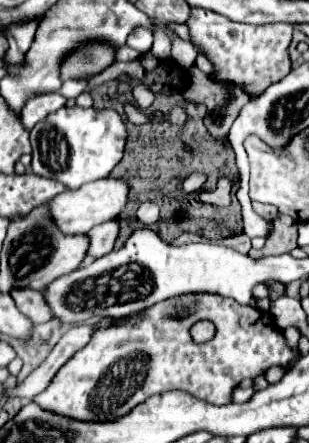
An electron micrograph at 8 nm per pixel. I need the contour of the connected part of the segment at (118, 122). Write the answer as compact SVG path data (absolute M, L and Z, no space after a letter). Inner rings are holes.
M62 107L30 131L30 143L32 173L46 179L56 179L64 183L66 189L76 189L84 183L108 177L120 163L126 143L126 125L114 109Z

